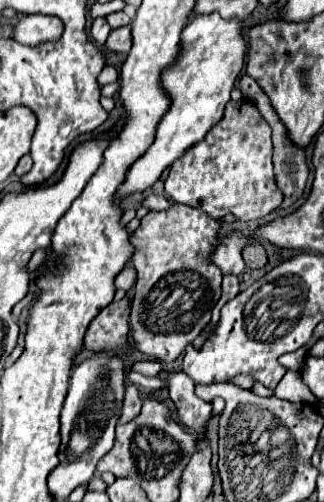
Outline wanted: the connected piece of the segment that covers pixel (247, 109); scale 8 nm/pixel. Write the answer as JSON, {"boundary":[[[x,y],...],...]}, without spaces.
{"boundary":[[[230,101],[220,123],[172,163],[166,195],[176,203],[200,207],[214,219],[232,213],[240,221],[260,219],[282,203],[272,167],[272,131],[252,101]]]}

